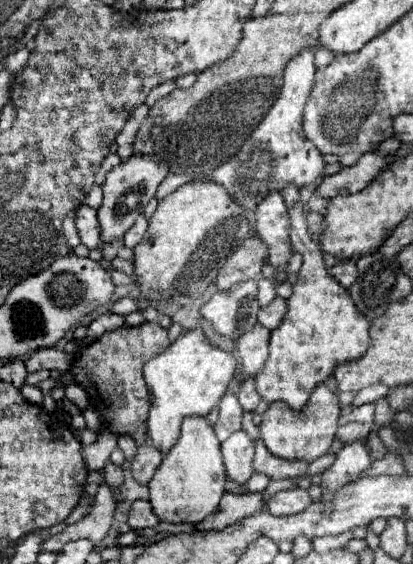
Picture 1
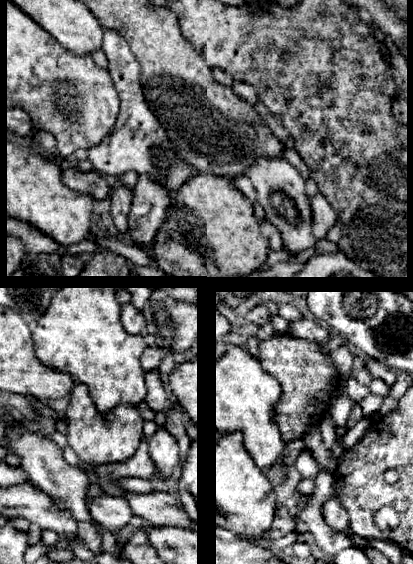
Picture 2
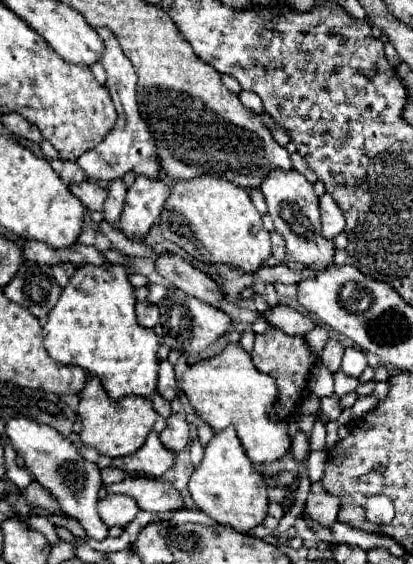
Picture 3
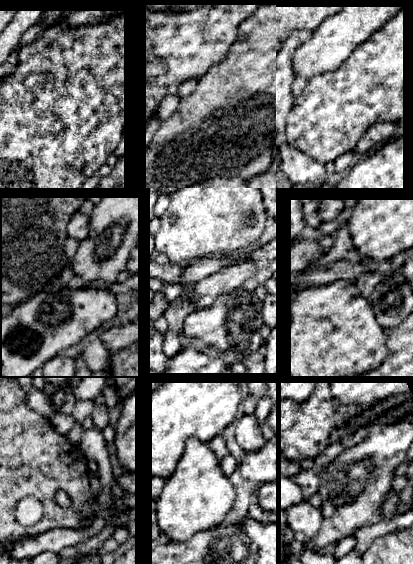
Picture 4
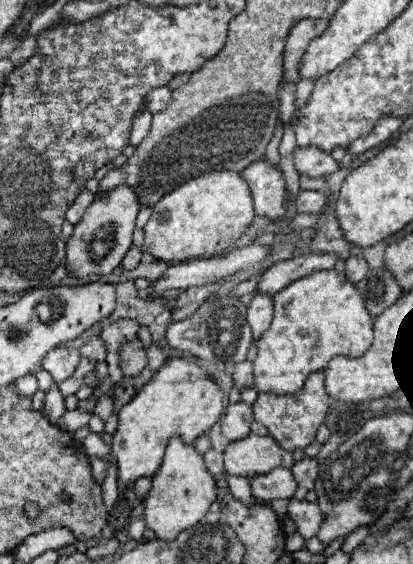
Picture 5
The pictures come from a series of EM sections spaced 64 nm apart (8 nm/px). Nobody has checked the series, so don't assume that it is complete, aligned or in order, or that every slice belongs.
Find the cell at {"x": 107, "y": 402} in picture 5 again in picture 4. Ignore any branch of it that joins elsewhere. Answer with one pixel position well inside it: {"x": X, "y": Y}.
{"x": 100, "y": 414}

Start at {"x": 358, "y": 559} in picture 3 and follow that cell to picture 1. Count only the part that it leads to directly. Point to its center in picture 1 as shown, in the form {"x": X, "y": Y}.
{"x": 73, "y": 558}

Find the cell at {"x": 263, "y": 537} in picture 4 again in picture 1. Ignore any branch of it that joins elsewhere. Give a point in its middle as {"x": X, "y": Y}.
{"x": 259, "y": 555}

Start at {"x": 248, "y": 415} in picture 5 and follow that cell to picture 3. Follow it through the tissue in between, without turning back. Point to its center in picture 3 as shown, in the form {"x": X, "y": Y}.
{"x": 174, "y": 436}

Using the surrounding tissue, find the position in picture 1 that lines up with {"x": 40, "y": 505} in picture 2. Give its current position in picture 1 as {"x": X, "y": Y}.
{"x": 362, "y": 500}

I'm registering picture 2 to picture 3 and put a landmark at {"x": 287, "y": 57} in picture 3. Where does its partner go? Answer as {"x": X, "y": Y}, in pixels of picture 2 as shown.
{"x": 281, "y": 52}

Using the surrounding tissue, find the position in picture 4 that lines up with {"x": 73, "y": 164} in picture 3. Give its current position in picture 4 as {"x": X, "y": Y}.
{"x": 329, "y": 171}

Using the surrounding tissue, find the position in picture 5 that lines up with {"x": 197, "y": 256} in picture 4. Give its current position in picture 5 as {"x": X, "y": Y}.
{"x": 185, "y": 259}

